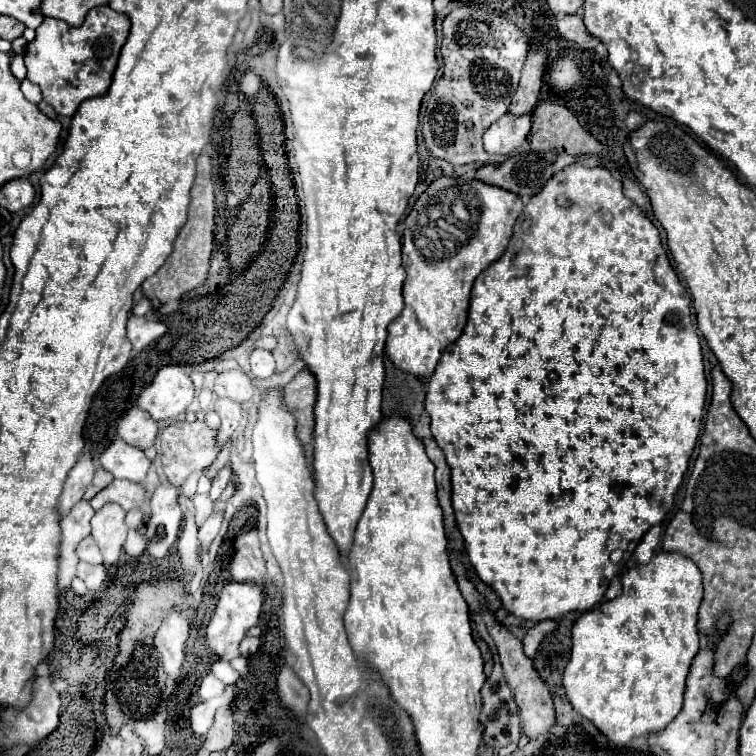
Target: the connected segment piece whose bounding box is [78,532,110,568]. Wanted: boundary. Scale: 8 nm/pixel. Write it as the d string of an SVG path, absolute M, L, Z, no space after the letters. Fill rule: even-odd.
M92 532L86 538L86 540L82 540L80 542L80 546L78 546L78 556L80 556L80 562L84 562L84 564L90 564L90 566L110 566L110 564L104 564L102 553L100 552L100 548L98 548L96 544L96 540L92 538Z

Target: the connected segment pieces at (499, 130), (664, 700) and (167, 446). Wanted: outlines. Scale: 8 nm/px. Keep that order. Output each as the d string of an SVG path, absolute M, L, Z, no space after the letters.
M504 114L484 134L484 150L488 154L510 154L526 142L530 132L530 116Z
M656 552L644 566L632 566L622 576L622 594L584 612L572 626L572 654L562 682L574 710L588 718L612 746L630 746L642 734L664 730L680 712L686 678L700 650L696 630L698 606L702 602L702 576L696 564L678 552Z
M176 422L170 424L166 430L160 432L160 440L162 440L162 464L164 464L164 474L168 476L168 480L180 488L184 484L184 480L190 476L190 472L194 470L202 470L208 468L218 454L218 446L214 442L216 430L210 430L206 426L206 422Z

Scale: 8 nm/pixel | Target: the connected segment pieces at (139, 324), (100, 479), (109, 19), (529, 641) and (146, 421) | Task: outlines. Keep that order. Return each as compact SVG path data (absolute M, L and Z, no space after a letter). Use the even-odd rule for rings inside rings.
M132 316L128 320L128 340L132 342L134 352L144 350L150 342L154 342L156 338L160 338L164 334L166 334L164 322L148 320L148 318L142 318L142 316Z
M98 468L98 470L96 470L96 474L94 474L92 484L88 486L88 490L86 490L86 494L84 494L84 498L86 498L86 500L90 500L90 498L92 498L92 496L96 496L100 490L104 490L112 480L114 480L114 478L112 478L104 468Z
M108 4L92 8L86 14L84 24L78 28L56 18L44 18L36 28L36 38L26 48L24 62L28 68L28 80L40 86L44 102L48 102L58 114L72 116L82 100L106 94L128 32L128 16L114 12Z
M545 620L534 625L534 628L524 636L522 644L524 644L524 652L528 658L532 658L536 654L538 644L543 640L546 634L557 628L556 620Z
M134 406L118 424L118 436L136 448L150 448L158 436L158 422L148 416L146 410Z

